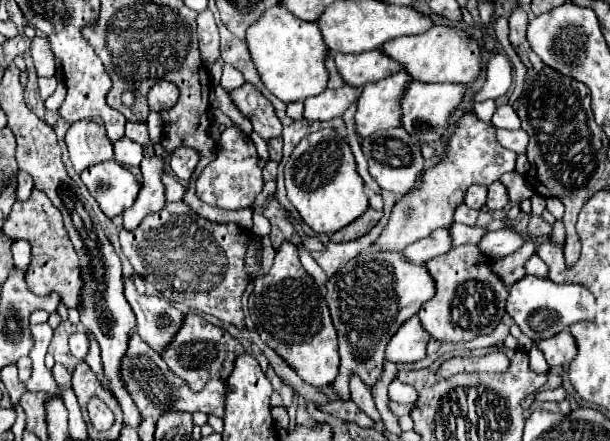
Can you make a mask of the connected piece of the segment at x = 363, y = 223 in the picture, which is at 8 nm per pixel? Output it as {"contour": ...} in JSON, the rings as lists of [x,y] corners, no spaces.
{"contour":[[[367,208],[367,212],[363,216],[359,216],[357,220],[353,220],[353,224],[349,224],[349,228],[341,228],[341,232],[335,232],[333,236],[329,236],[331,242],[349,242],[349,240],[357,240],[363,234],[367,234],[379,220],[381,220],[383,212],[375,212],[373,208]]]}

